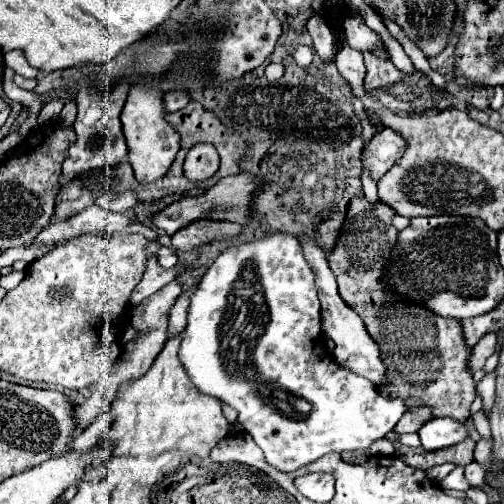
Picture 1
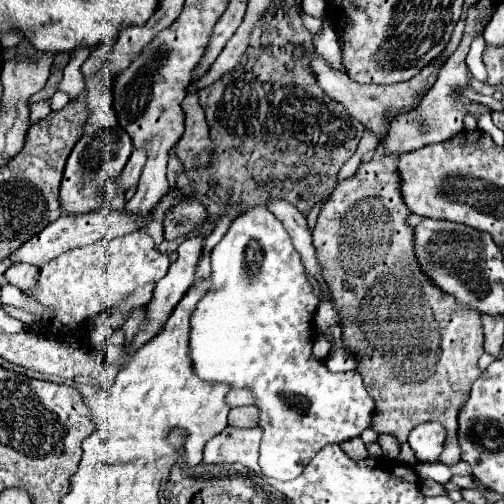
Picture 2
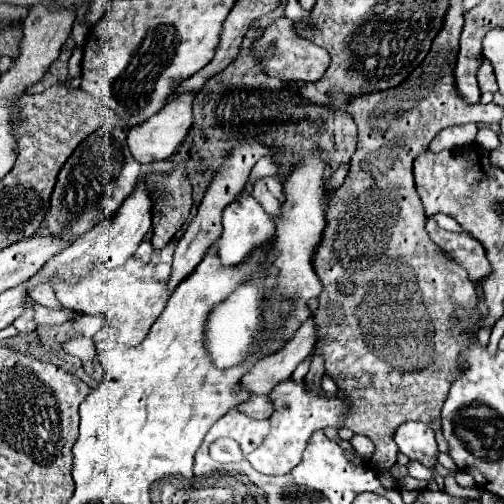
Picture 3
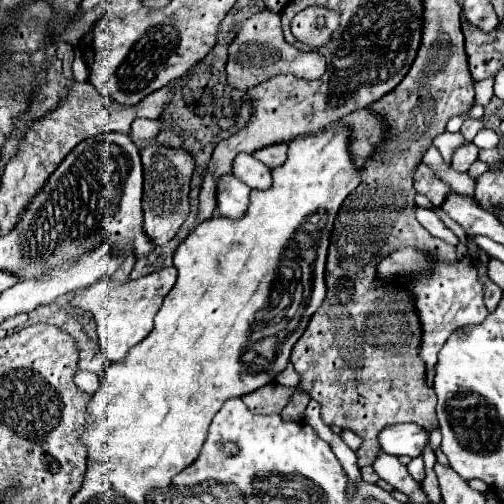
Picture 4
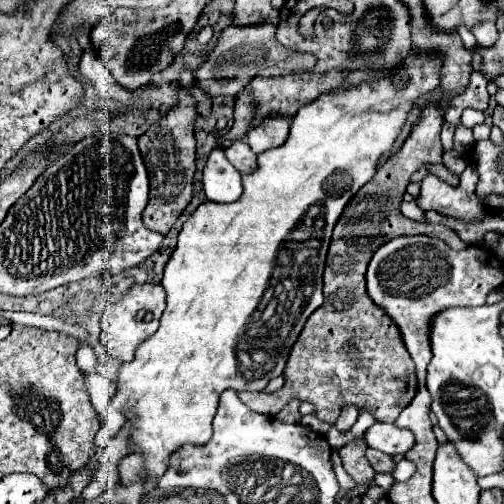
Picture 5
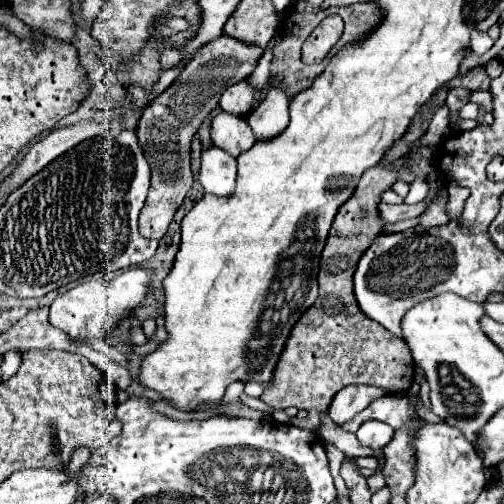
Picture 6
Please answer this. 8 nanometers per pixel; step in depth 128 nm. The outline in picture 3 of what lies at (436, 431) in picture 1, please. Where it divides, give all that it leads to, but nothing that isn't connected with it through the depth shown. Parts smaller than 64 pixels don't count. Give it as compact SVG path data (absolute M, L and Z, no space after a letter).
M406 422L396 430L396 444L402 454L410 460L416 460L430 468L441 491L444 491L444 479L436 472L438 446L432 428L424 422Z

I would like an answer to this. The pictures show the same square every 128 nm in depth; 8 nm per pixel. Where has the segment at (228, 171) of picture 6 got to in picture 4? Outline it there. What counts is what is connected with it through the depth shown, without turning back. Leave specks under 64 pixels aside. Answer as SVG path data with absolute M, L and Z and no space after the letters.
M234 174L222 176L218 182L218 210L216 214L222 218L238 218L244 216L250 204L250 190L244 182L240 182Z

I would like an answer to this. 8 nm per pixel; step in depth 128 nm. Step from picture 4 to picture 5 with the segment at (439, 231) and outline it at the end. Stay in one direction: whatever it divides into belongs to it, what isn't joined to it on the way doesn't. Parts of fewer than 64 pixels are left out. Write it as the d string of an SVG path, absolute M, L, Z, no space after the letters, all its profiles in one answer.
M402 202L400 206L402 214L412 218L412 220L418 220L418 222L426 222L426 212L416 204L416 202Z

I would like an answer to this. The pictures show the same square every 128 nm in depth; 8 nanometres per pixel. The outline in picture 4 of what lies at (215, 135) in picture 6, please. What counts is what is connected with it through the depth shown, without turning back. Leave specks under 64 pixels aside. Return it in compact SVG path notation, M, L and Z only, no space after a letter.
M240 154L234 160L234 176L242 180L252 190L268 190L272 186L270 170L252 158L250 154Z

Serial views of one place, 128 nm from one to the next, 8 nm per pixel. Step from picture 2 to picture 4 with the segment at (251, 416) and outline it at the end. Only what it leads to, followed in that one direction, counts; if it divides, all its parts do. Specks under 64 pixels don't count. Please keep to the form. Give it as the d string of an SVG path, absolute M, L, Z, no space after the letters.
M270 382L264 388L258 388L241 399L248 410L254 414L278 414L288 404L292 394L294 394L294 388L286 388Z

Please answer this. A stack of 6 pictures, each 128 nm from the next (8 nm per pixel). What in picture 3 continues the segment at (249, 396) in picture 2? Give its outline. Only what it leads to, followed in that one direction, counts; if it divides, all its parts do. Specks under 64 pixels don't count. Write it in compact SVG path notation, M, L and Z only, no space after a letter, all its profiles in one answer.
M310 316L294 334L294 338L284 346L284 350L256 362L256 366L242 378L242 388L252 396L268 394L278 382L286 380L296 370L296 366L314 350L314 342L316 322Z

